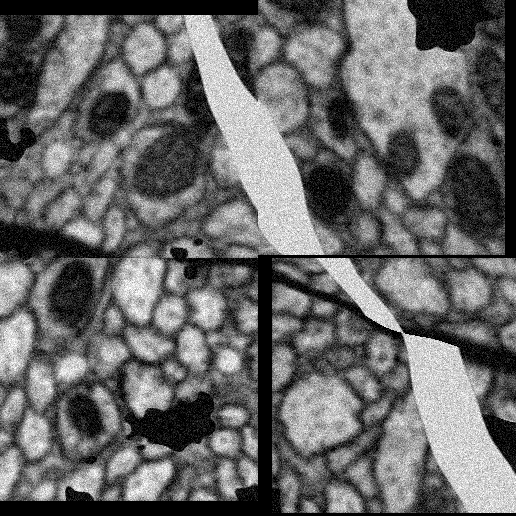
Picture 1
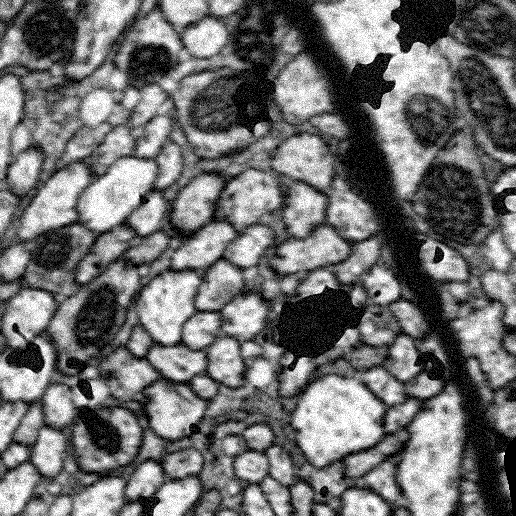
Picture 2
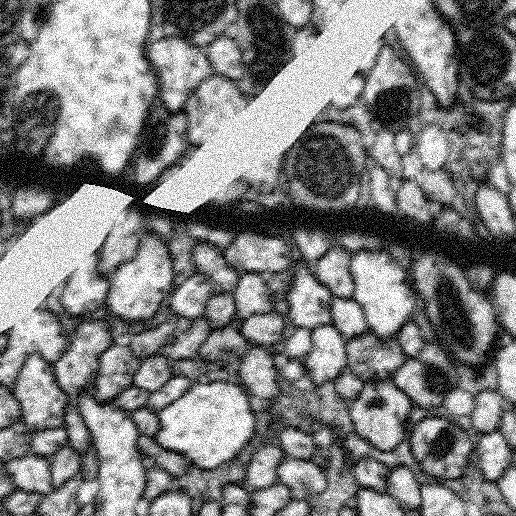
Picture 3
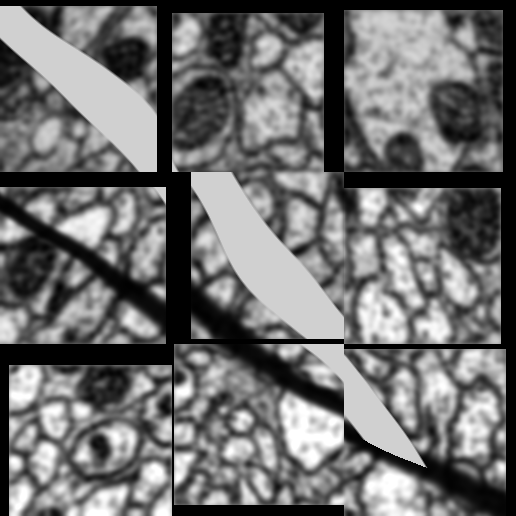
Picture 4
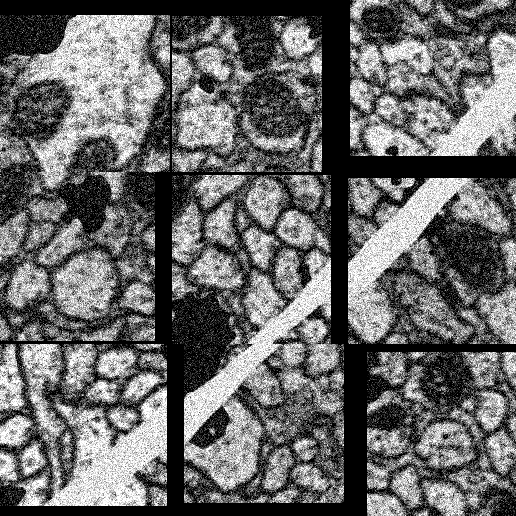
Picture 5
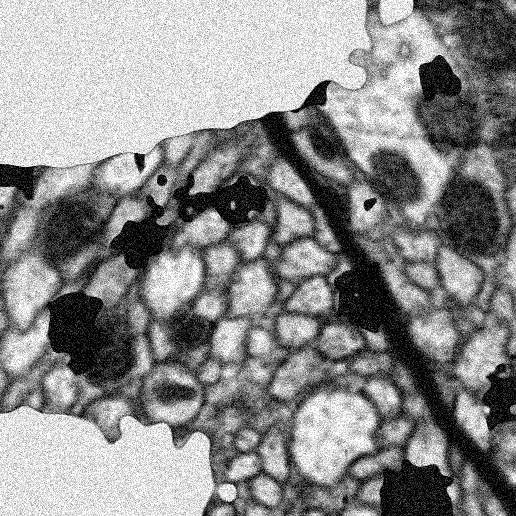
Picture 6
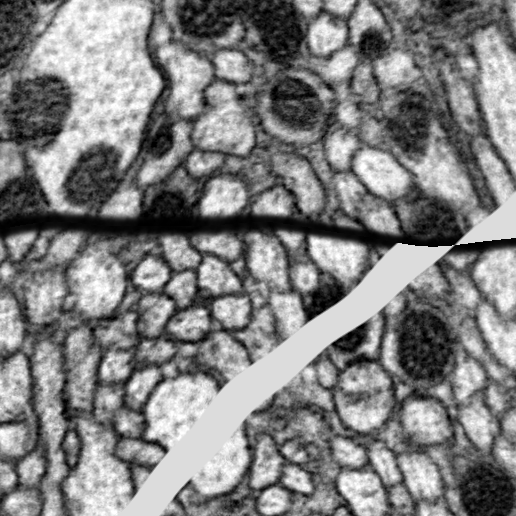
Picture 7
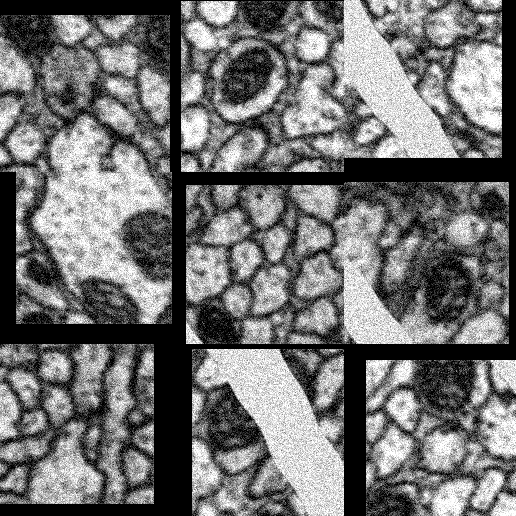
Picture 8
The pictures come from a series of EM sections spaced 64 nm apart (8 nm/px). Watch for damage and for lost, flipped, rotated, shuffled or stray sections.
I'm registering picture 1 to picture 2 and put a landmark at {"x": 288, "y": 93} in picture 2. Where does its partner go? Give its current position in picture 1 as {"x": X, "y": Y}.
{"x": 224, "y": 156}

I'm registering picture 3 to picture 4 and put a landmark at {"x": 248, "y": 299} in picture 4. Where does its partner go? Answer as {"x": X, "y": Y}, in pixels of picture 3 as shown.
{"x": 277, "y": 241}

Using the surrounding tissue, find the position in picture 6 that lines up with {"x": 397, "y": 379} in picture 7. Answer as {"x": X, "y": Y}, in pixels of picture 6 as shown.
{"x": 135, "y": 378}

